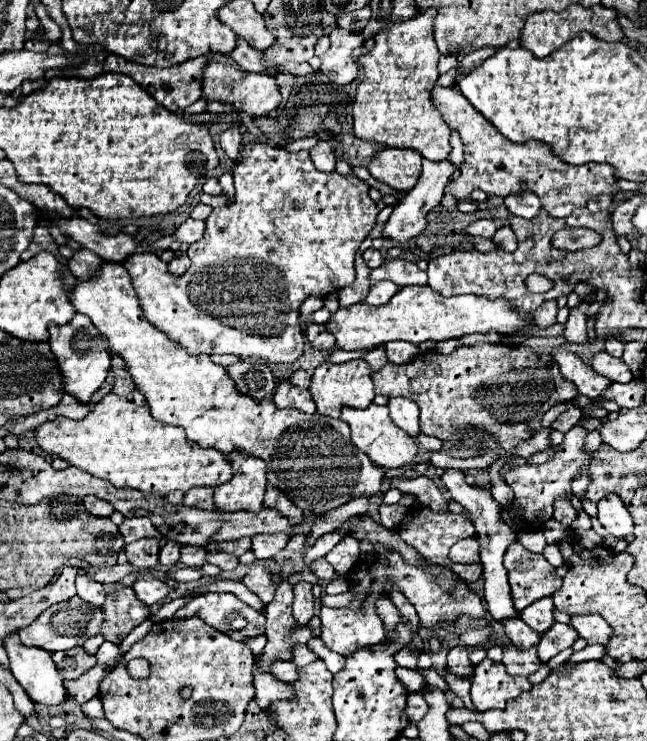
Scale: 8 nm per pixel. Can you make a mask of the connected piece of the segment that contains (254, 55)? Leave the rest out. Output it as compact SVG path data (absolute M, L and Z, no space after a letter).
M237 39L237 47L231 53L231 59L235 59L239 63L239 67L243 67L245 71L265 71L265 63L263 63L263 53L255 51L249 47L249 43L245 39Z

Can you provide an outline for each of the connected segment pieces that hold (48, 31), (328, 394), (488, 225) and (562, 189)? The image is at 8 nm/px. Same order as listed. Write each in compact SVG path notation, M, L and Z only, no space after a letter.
M42 3L35 9L35 12L42 26L44 27L44 39L51 41L51 44L60 41L62 37L61 29L57 23L51 20L49 14L47 13L47 10Z
M353 359L347 363L339 363L339 365L323 361L313 371L311 393L313 393L315 405L317 405L317 413L327 415L327 417L339 417L341 407L345 407L345 405L355 407L355 409L365 409L375 397L373 381L371 381L371 367L363 359Z
M479 219L479 221L471 223L471 225L467 227L467 231L469 231L469 235L473 235L473 237L485 237L485 239L491 239L491 237L495 235L497 227L495 227L495 223L493 223L491 219Z
M435 85L431 91L431 101L443 115L445 123L459 131L461 141L465 145L465 161L461 165L461 175L447 185L445 193L451 193L457 199L467 199L469 191L481 189L489 195L507 197L519 191L531 191L539 195L543 209L551 217L567 217L575 207L587 205L587 201L595 195L611 195L617 197L621 193L617 185L615 169L607 163L585 163L585 165L569 165L557 157L549 145L541 141L525 141L513 143L503 137L489 121L471 107L471 103L463 97L463 93L453 91L451 87Z

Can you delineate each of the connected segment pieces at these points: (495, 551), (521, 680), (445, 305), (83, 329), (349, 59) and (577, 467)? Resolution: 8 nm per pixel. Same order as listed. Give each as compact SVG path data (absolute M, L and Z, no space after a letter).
M447 469L443 473L443 483L449 489L451 497L465 507L465 511L469 513L469 519L475 525L477 535L481 537L481 565L483 565L481 579L483 579L483 589L485 589L485 593L483 593L485 595L485 605L487 605L491 617L497 623L503 623L505 619L519 617L519 611L513 607L511 589L509 589L509 583L507 583L507 571L503 567L503 553L509 547L509 541L515 539L515 531L501 521L501 509L503 507L491 497L491 493L479 491L477 487L469 485L465 481L465 473L459 471L459 469Z
M485 657L473 671L471 701L477 711L503 709L509 699L529 691L531 683L525 677L511 677L503 663Z
M429 285L401 287L389 303L379 305L379 307L367 305L363 301L355 303L349 309L339 309L327 323L327 329L337 339L335 345L345 351L371 349L389 341L409 341L409 343L419 345L427 339L445 341L445 339L467 335L467 333L495 331L501 335L519 335L527 327L535 327L533 311L521 313L505 297L497 297L497 299L477 297L477 295L443 297L435 293L433 289L429 289Z
M75 313L73 319L65 325L55 325L49 329L49 345L65 373L65 393L73 393L81 403L89 403L91 395L103 385L111 369L111 353L107 339L95 329L89 317Z
M335 27L329 35L331 47L321 57L321 73L325 73L333 83L347 85L357 77L357 63L353 61L353 49L363 45L361 33L351 33L343 27Z
M577 423L569 433L565 433L565 441L559 445L555 457L551 457L543 465L523 465L515 467L505 473L505 481L515 493L515 501L521 505L523 519L529 525L541 525L553 517L553 503L557 499L571 499L571 481L577 477L579 471L587 469L595 457L595 451L585 451L585 435L587 431Z

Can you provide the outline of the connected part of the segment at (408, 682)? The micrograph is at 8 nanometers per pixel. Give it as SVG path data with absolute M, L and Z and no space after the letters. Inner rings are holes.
M397 667L395 671L397 679L407 687L407 691L421 691L427 687L425 677L417 671L417 669L405 669L405 667Z

